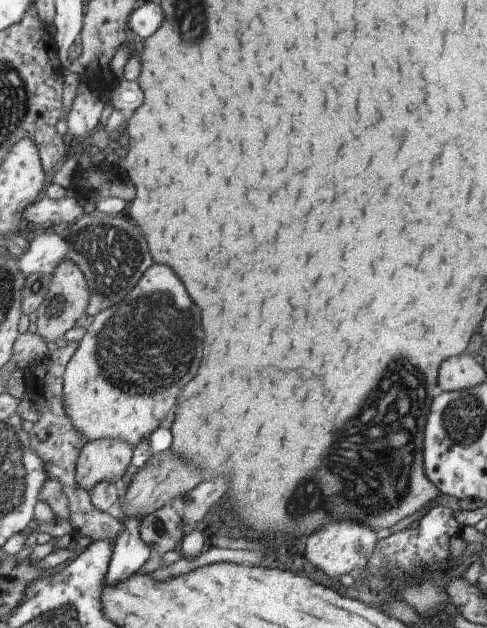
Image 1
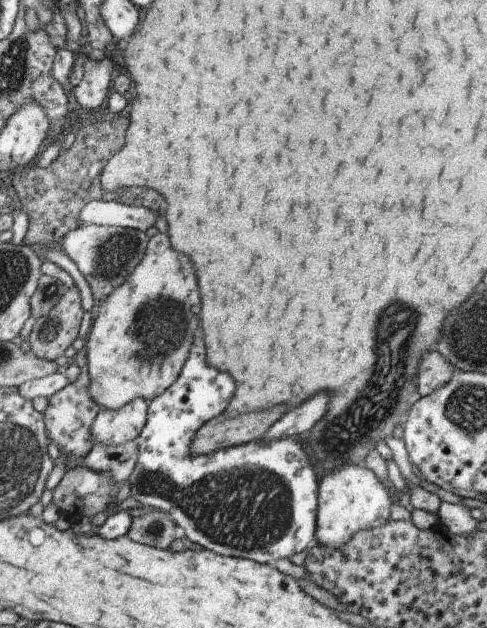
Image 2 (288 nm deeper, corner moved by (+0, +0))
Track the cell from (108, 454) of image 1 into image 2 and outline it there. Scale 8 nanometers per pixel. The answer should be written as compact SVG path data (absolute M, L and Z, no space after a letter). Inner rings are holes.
M137 398L137 402L125 406L125 410L101 410L101 416L93 426L93 444L121 446L137 442L149 422L149 406L149 402Z

